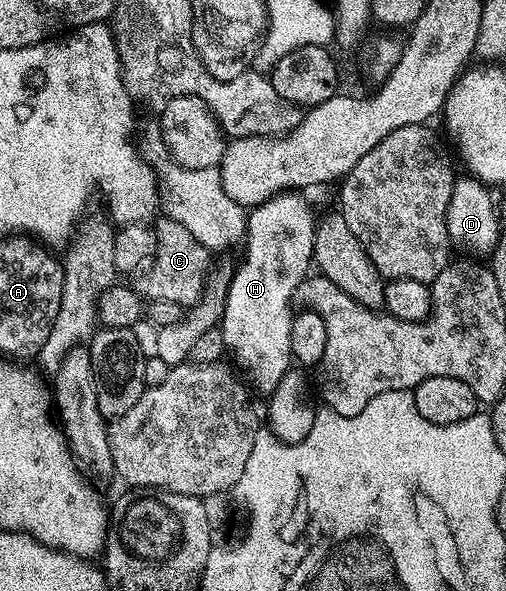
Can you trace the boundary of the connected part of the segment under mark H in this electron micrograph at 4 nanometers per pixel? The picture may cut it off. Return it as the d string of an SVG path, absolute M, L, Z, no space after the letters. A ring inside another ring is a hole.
M285 191L250 209L245 233L247 249L239 268L237 264L231 273L231 285L227 287L227 300L223 304L221 331L224 349L256 393L274 392L293 364L293 311L289 306L296 286L307 279L312 267L317 227L310 206L299 196L302 195L298 191Z

